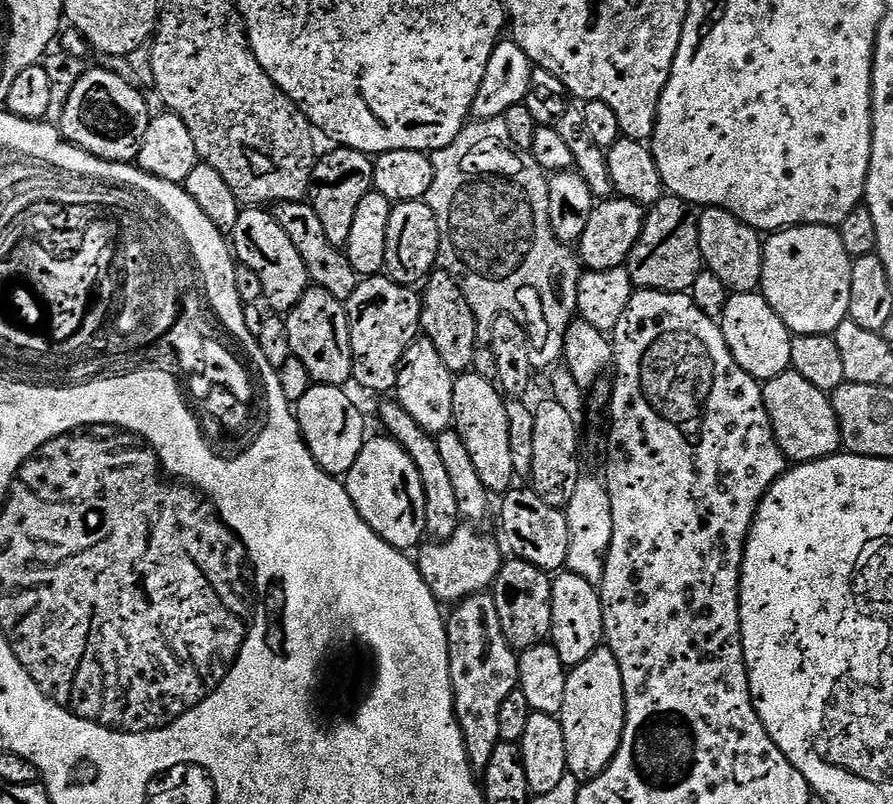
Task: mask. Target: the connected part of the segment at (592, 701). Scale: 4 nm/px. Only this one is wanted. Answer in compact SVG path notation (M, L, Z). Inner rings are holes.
M605 646L597 647L584 661L575 665L574 672L580 679L580 696L584 699L584 716L588 720L597 720L600 724L588 724L584 728L584 744L588 747L588 756L592 759L593 769L603 770L613 756L617 755L624 728L620 719L624 712L620 703L624 700L624 672L620 669L620 660Z

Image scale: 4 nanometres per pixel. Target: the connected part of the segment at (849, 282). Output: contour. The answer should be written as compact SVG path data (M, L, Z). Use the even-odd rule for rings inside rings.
M800 224L797 228L784 228L773 234L766 248L762 272L796 303L800 311L796 316L797 331L802 334L822 334L826 330L835 331L843 320L849 319L854 304L853 263L853 257L844 248L843 239L835 227Z

